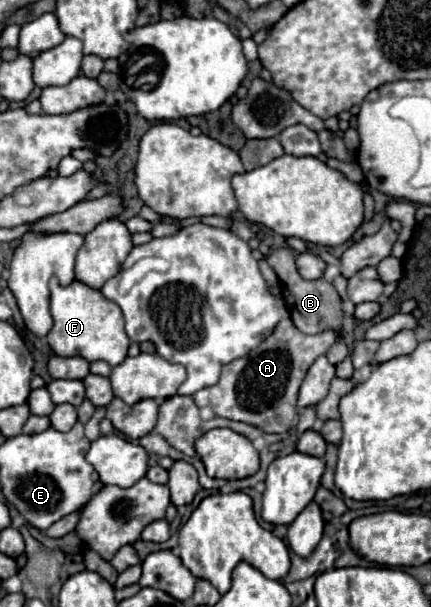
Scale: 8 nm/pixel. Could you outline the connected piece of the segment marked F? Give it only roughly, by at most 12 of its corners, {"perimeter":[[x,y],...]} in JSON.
{"perimeter":[[52,280],[56,356],[118,366],[122,310],[78,280]]}

